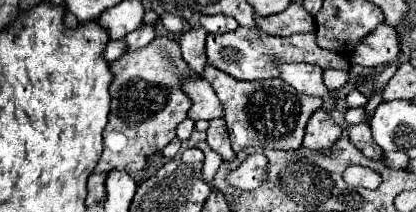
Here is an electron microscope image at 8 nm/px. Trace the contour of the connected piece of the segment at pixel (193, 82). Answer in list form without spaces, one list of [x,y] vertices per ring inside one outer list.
[[[189,79],[185,81],[183,89],[193,99],[193,107],[189,111],[189,119],[205,119],[211,121],[215,117],[223,117],[223,105],[219,103],[213,87],[203,79]]]

